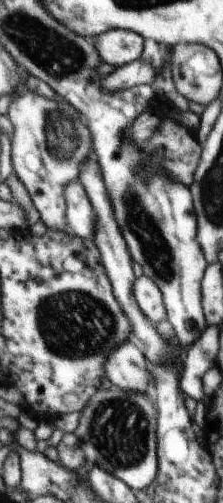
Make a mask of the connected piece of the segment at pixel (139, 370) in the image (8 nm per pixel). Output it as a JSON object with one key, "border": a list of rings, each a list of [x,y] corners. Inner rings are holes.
{"border":[[[129,341],[108,355],[104,363],[107,379],[123,391],[145,394],[150,376],[146,357]]]}

